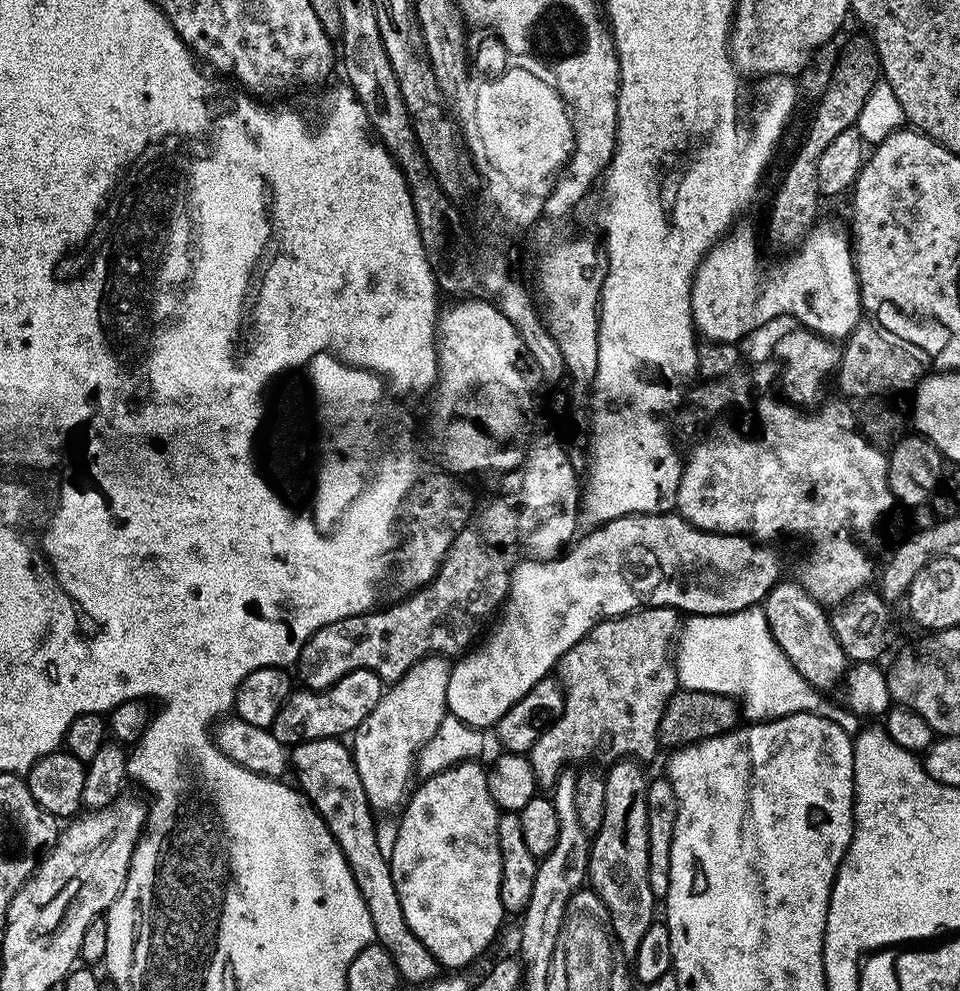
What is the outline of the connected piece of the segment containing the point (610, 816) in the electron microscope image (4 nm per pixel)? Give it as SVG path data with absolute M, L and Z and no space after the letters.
M620 758L604 776L606 786L606 818L591 837L587 883L602 898L610 914L612 935L625 957L635 957L642 938L654 921L658 898L650 890L648 873L648 819L646 794L649 777L632 758Z

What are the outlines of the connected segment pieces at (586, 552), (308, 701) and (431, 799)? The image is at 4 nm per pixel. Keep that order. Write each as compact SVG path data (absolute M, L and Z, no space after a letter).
M630 514L603 521L593 532L583 536L584 533L555 558L531 558L511 569L508 597L499 609L498 619L491 625L492 633L488 637L485 635L471 651L451 665L446 702L449 713L463 724L481 730L491 729L514 702L521 700L538 681L551 673L548 672L551 668L553 671L559 665L570 646L579 642L601 620L627 616L642 608L674 608L677 613L688 616L729 616L759 605L781 579L780 564L768 549L771 547L761 546L746 536L707 532L694 527L679 514Z
M359 668L346 674L338 682L320 692L311 690L293 690L288 700L278 710L278 718L274 718L270 729L272 736L285 746L295 746L302 742L310 742L318 738L347 737L378 706L381 696L386 691L385 685L370 670Z
M480 762L455 764L452 768L427 777L424 785L407 797L399 813L400 825L392 840L390 863L392 881L402 902L404 921L413 934L434 954L441 965L468 964L492 944L506 913L500 897L502 854L498 850L500 812L490 798L488 773Z

